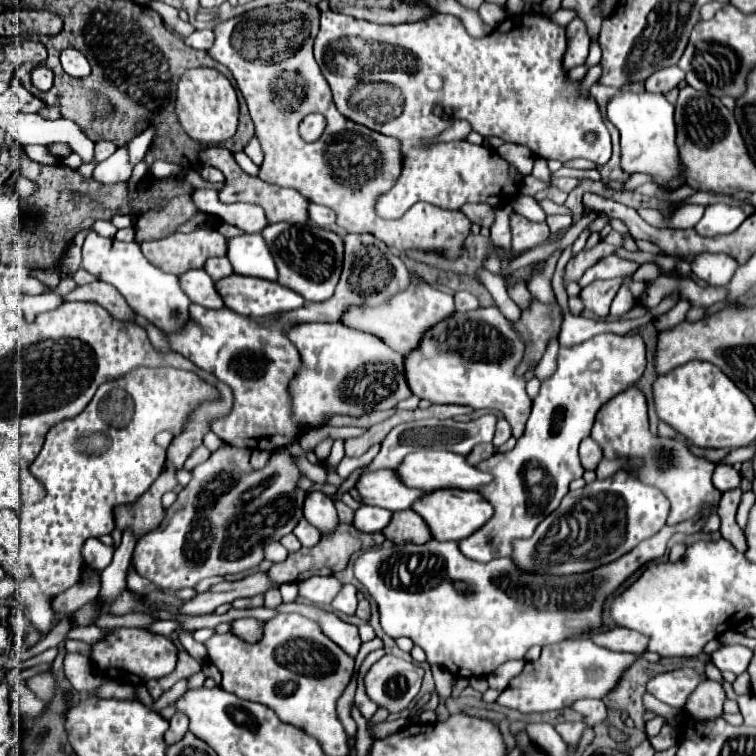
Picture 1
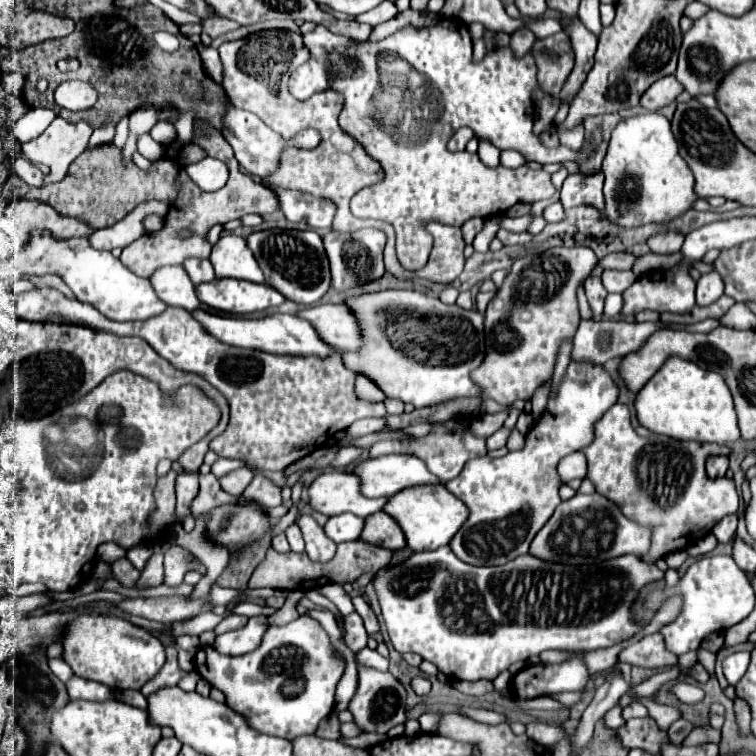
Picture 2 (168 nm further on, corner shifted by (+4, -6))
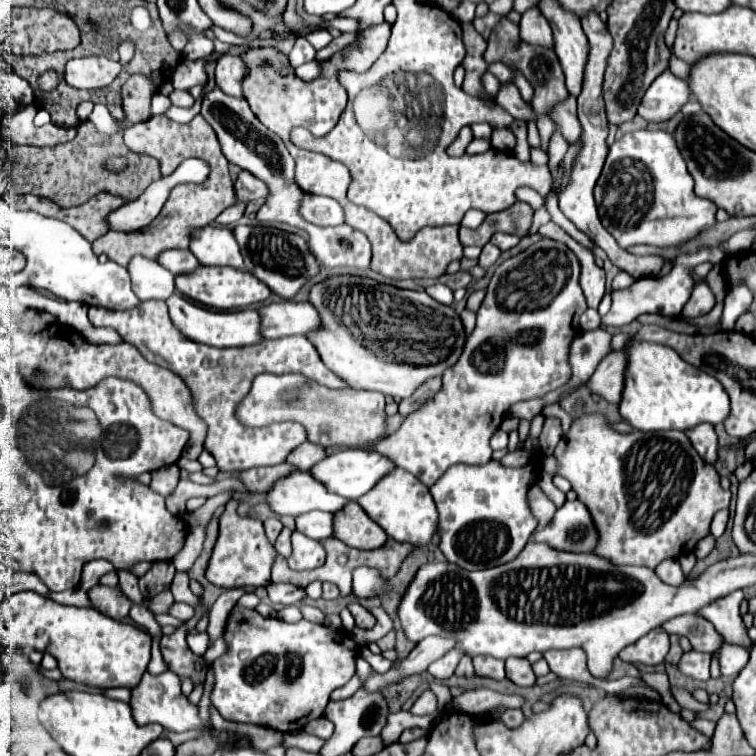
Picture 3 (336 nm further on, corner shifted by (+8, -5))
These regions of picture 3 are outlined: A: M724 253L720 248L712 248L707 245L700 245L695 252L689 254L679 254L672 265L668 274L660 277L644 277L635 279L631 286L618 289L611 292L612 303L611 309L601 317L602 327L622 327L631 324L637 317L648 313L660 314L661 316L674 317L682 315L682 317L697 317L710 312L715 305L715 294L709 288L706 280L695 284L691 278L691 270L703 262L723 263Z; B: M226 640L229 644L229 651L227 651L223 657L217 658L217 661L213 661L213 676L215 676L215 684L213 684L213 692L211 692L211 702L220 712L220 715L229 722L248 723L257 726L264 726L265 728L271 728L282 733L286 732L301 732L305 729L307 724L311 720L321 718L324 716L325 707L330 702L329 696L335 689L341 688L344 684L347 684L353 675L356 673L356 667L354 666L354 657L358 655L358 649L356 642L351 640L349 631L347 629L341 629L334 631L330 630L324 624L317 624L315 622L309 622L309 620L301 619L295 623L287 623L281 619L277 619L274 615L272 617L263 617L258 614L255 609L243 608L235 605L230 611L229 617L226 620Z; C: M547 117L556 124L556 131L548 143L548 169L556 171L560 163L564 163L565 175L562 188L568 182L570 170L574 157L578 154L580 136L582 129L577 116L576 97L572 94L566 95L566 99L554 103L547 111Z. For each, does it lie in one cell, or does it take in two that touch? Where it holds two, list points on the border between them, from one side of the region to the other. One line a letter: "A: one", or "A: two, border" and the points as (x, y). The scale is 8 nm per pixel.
A: two, border (694, 283), (691, 293), (681, 310), (682, 314)
B: one
C: two, border (556, 129), (569, 143), (563, 156), (563, 161)

